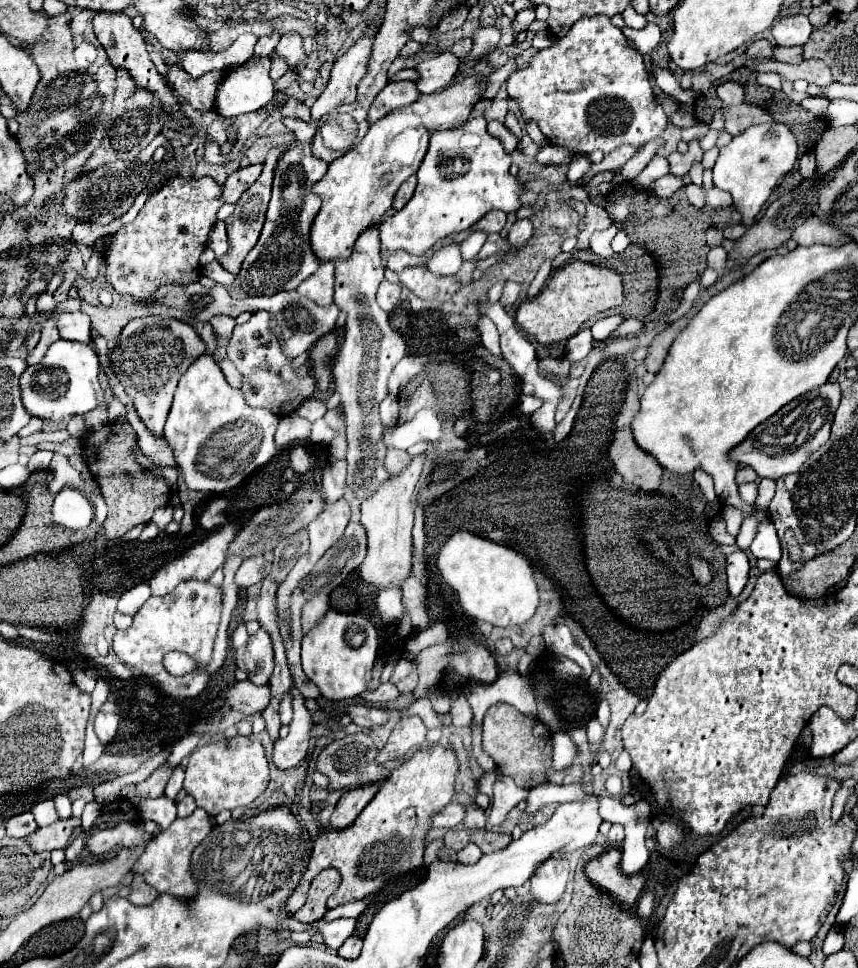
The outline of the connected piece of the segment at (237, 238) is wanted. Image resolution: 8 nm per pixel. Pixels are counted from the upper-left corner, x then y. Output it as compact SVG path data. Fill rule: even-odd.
M275 147L267 153L265 165L263 165L263 173L259 175L259 179L241 195L241 199L235 203L235 211L231 217L225 219L227 223L227 237L229 237L229 251L219 259L221 267L227 269L233 275L239 275L241 263L245 259L245 255L255 247L263 221L265 221L265 211L267 211L267 203L269 203L269 195L271 195L271 185L273 185L273 175L275 175L275 167L281 159L281 155L287 151L287 147Z

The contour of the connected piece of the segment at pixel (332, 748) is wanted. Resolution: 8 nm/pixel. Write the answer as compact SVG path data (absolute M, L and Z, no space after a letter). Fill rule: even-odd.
M359 731L359 733L347 735L343 739L337 739L337 741L329 743L317 759L317 769L323 775L329 777L329 781L331 781L329 791L349 789L349 787L363 787L363 785L381 781L381 765L375 763L375 755L377 755L377 747L375 747L373 739Z

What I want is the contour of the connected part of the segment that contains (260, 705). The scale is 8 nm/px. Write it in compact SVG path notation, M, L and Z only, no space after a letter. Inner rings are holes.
M249 679L237 681L229 691L227 691L227 701L235 711L241 711L245 715L261 713L269 705L271 693L267 685L253 685Z

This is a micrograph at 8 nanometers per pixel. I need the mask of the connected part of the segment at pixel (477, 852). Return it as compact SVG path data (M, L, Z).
M469 845L469 847L465 847L461 853L459 853L459 861L463 863L463 865L473 865L473 863L477 863L479 859L481 859L481 849L477 847L477 845Z

